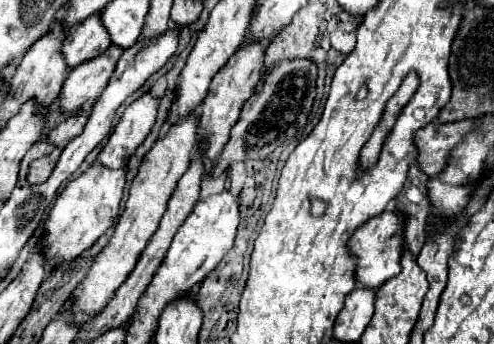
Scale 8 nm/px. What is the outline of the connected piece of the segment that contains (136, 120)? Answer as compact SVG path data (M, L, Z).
M145 93L143 97L133 101L125 109L125 113L119 119L119 123L115 125L115 129L111 131L109 141L101 149L97 161L109 169L123 167L127 163L127 159L133 155L133 151L149 135L149 131L155 123L155 117L157 117L157 107L159 107L159 99L151 97L149 93Z

